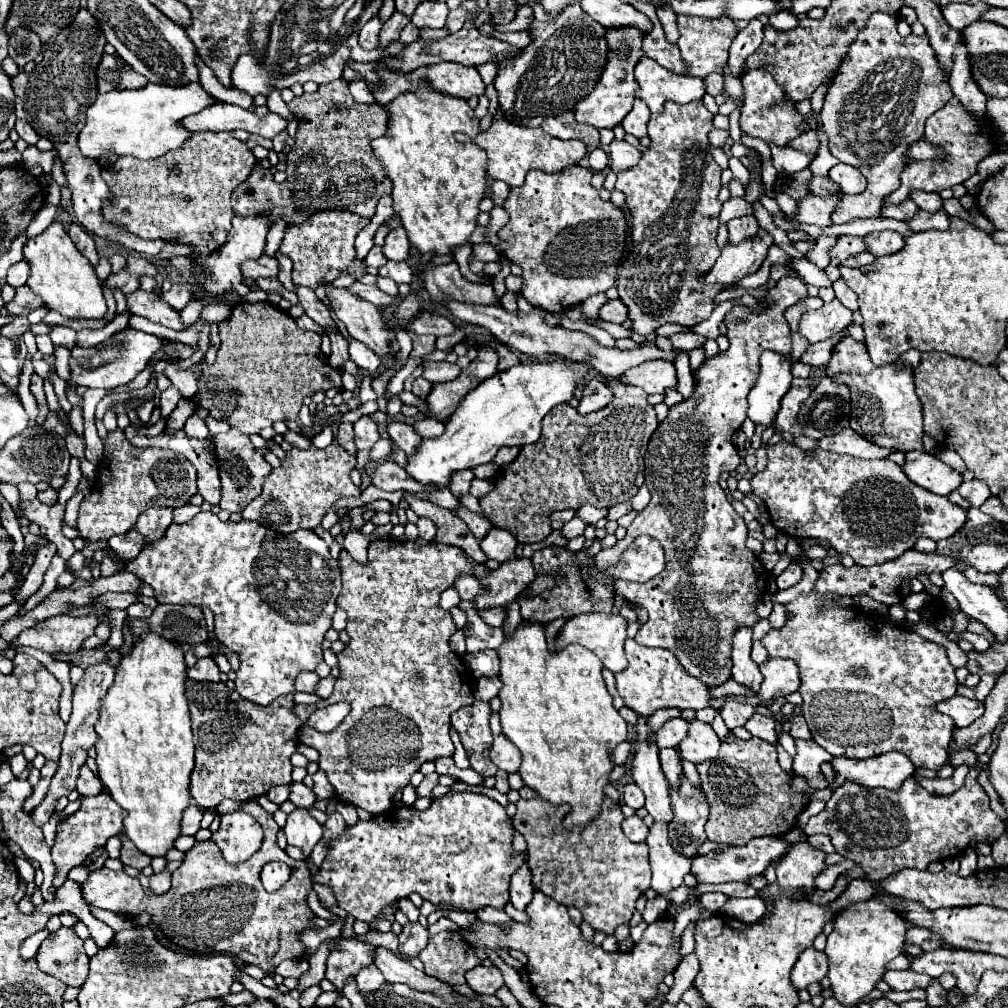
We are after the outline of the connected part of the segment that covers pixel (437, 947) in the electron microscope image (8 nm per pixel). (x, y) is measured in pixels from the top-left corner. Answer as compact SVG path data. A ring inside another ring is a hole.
M440 931L430 935L426 949L418 955L424 971L452 987L464 985L466 971L480 965L482 959L458 931Z

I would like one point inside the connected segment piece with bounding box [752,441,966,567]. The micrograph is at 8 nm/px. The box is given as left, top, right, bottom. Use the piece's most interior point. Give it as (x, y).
(866, 509)

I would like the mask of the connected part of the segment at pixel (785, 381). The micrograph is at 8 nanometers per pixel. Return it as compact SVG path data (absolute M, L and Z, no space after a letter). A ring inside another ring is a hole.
M762 353L760 377L748 395L748 419L754 425L774 427L780 411L780 401L792 385L790 357L778 357L778 353Z

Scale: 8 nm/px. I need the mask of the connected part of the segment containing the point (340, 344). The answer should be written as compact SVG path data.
M328 333L330 335L330 341L332 341L332 353L330 353L330 357L328 357L328 363L336 369L336 371L340 371L342 367L344 367L344 363L350 359L348 357L348 343L346 343L346 339L338 333L338 335L332 335L332 333Z

